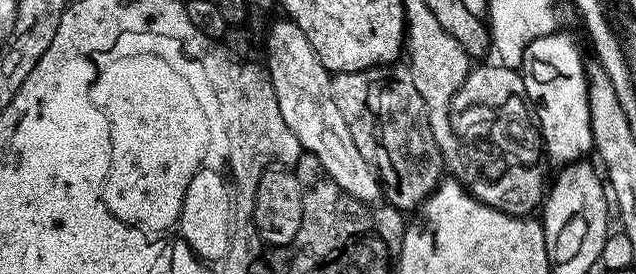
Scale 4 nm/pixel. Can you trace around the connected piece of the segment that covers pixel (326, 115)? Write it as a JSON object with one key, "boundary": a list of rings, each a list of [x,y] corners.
{"boundary":[[[289,20],[281,21],[271,21],[265,31],[264,66],[272,80],[276,104],[280,104],[280,116],[284,116],[284,124],[292,128],[292,136],[296,136],[303,151],[316,156],[316,160],[324,164],[328,176],[332,176],[332,180],[336,180],[344,192],[356,200],[374,204],[377,198],[383,197],[384,187],[377,170],[368,160],[364,160],[364,156],[360,156],[360,148],[356,148],[352,132],[348,132],[348,124],[344,124],[344,116],[340,116],[340,108],[336,108],[330,71],[324,68],[324,64],[320,64],[312,44],[308,44],[298,25]]]}

